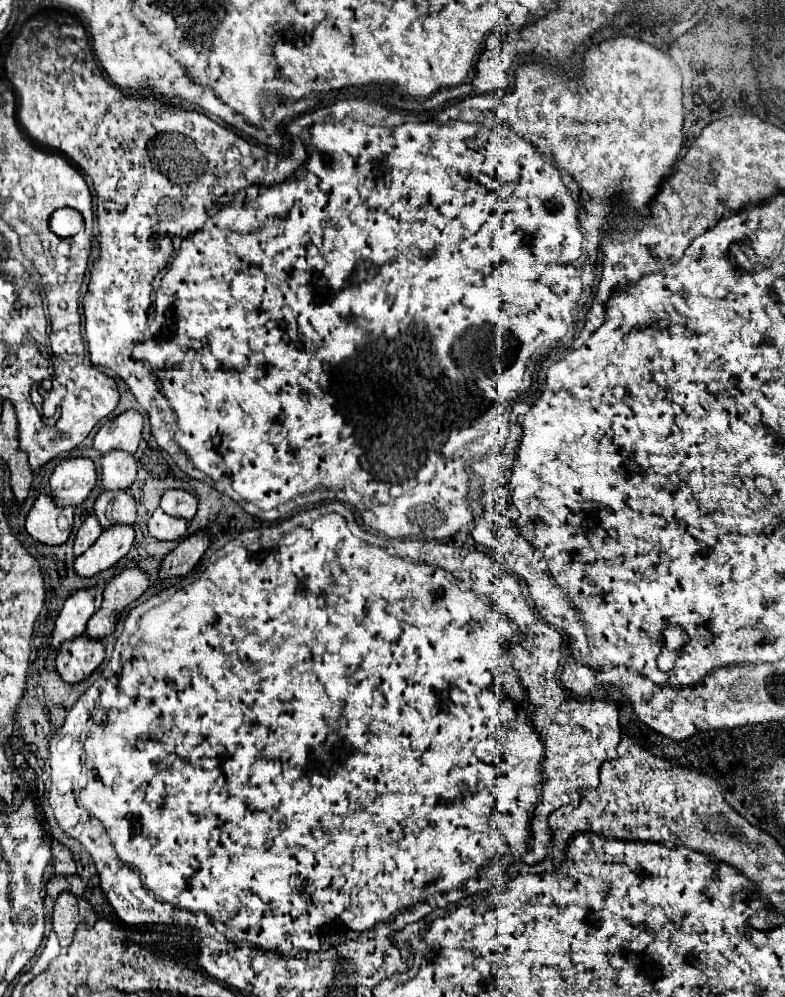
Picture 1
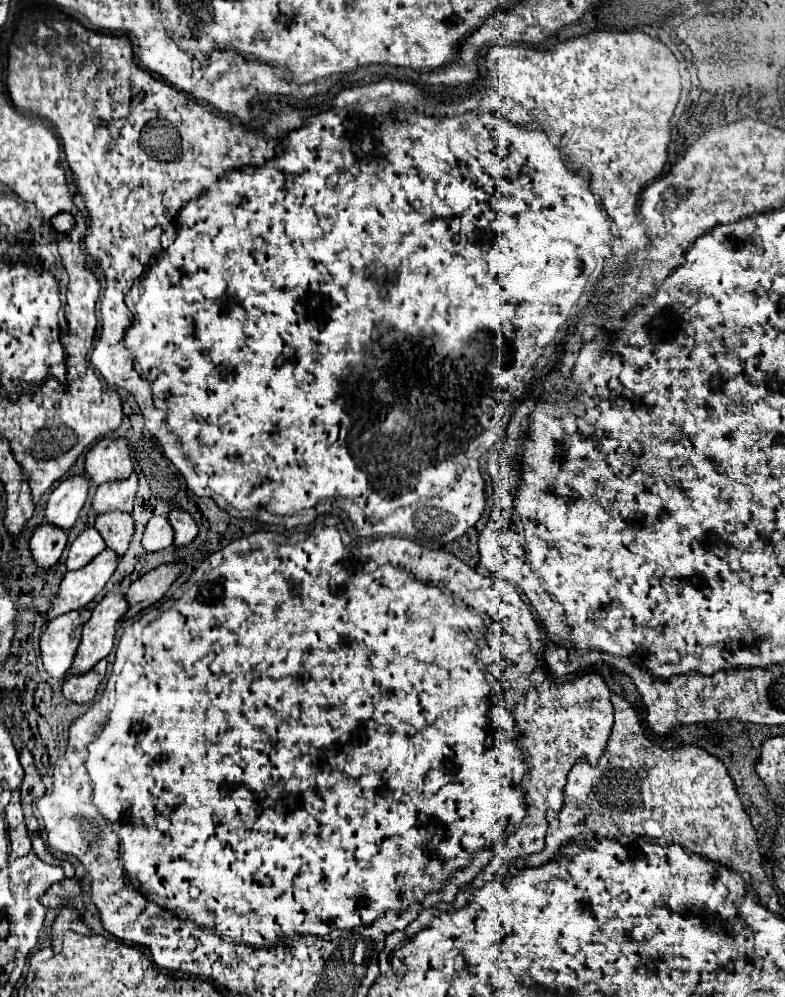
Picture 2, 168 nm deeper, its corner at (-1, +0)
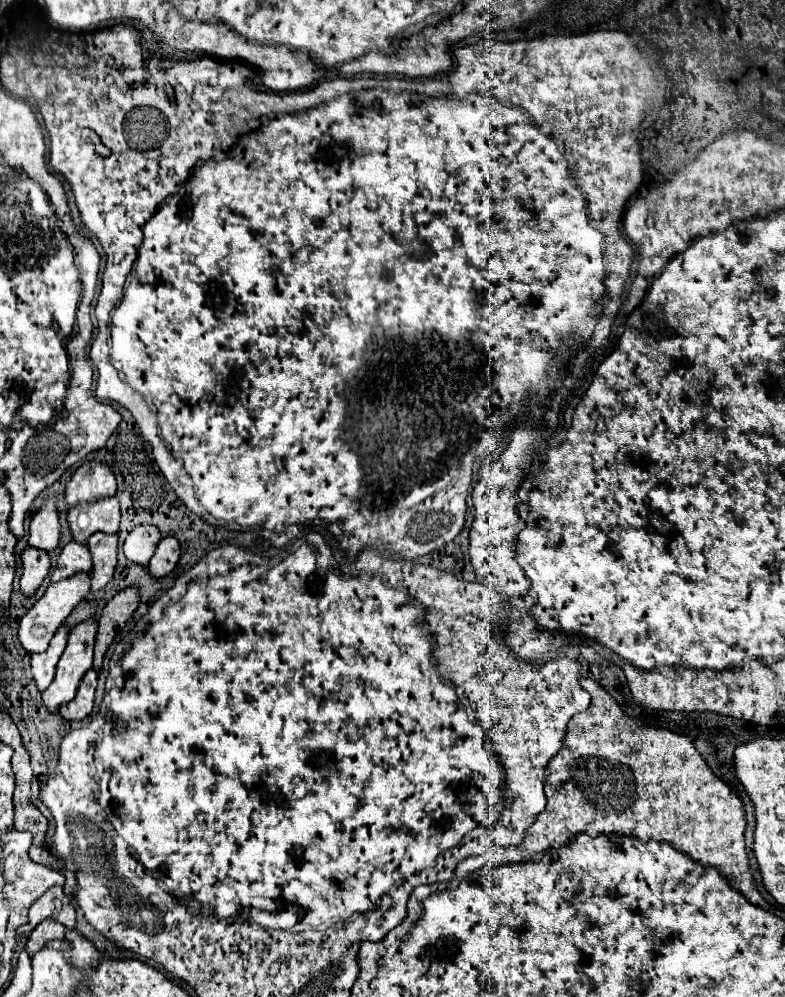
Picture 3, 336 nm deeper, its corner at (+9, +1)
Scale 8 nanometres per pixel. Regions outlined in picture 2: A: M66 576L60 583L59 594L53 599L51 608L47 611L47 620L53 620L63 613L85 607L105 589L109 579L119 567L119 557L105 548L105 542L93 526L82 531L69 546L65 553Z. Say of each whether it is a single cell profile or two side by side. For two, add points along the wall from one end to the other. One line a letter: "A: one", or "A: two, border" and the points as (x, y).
A: two, border (105, 549), (98, 552), (84, 566), (67, 570)

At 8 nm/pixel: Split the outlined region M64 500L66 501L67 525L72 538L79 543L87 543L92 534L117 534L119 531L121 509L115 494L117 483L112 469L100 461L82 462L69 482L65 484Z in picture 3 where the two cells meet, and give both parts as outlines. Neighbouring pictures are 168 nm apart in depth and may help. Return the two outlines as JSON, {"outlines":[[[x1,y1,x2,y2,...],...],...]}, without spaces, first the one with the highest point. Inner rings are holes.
{"outlines":[[[100,461,82,462,65,486,63,498,68,511,81,503,111,498,117,491,115,474]],[[115,496,94,503,78,504,67,512,67,525,72,538,79,543,87,543,92,534,117,534,121,509]]]}

